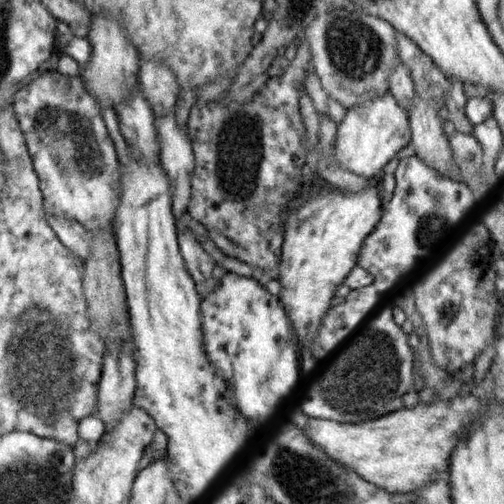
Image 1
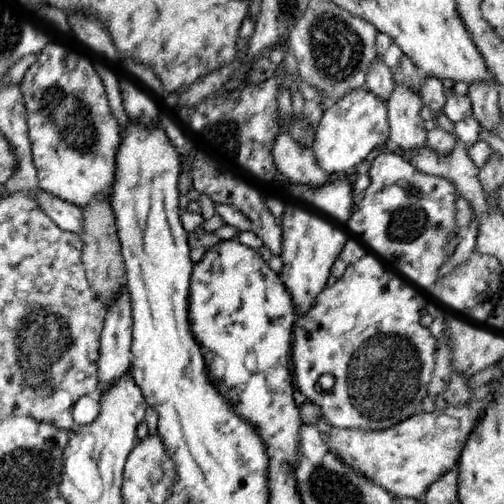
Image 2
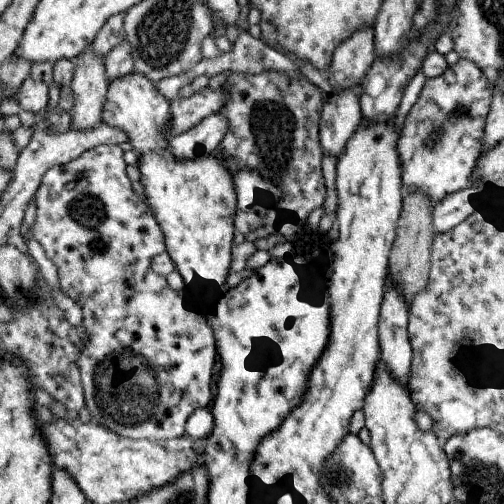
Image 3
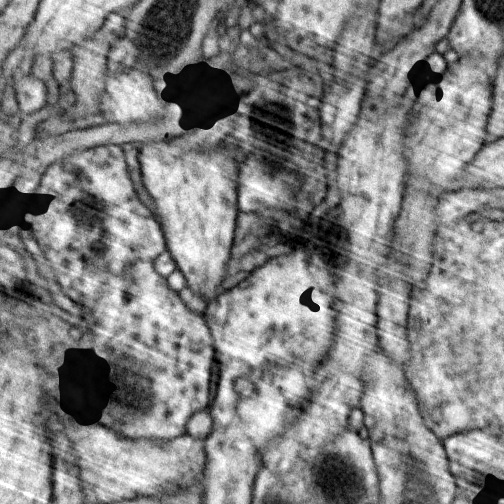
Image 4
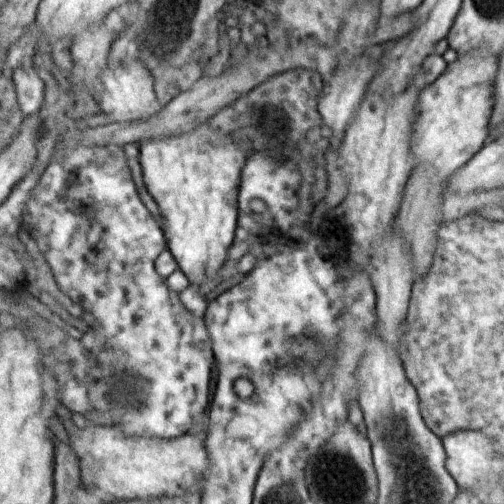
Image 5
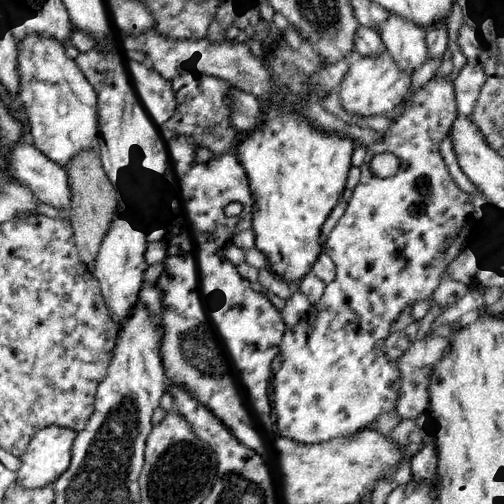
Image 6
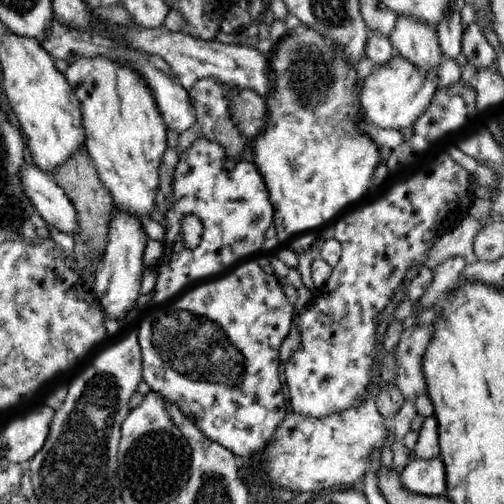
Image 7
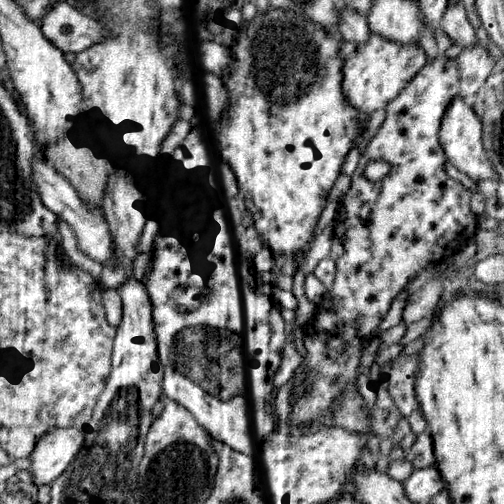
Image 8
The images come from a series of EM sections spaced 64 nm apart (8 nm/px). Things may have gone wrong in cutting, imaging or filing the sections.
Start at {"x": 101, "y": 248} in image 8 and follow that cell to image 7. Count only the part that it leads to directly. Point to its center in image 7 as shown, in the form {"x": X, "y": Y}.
{"x": 45, "y": 196}

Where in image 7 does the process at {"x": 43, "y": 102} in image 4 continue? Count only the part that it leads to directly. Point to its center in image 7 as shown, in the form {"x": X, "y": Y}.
{"x": 492, "y": 89}

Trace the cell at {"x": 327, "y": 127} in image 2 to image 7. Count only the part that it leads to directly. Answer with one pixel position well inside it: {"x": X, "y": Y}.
{"x": 393, "y": 95}

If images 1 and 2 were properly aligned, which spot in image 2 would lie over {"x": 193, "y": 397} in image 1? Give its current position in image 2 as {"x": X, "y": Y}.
{"x": 182, "y": 369}

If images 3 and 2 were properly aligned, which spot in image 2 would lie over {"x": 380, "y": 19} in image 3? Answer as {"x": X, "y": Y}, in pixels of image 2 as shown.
{"x": 111, "y": 37}

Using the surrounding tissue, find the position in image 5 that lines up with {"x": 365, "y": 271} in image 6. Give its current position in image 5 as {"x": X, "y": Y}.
{"x": 126, "y": 267}

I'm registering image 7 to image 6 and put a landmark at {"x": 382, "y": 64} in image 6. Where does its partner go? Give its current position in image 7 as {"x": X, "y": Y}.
{"x": 400, "y": 78}

